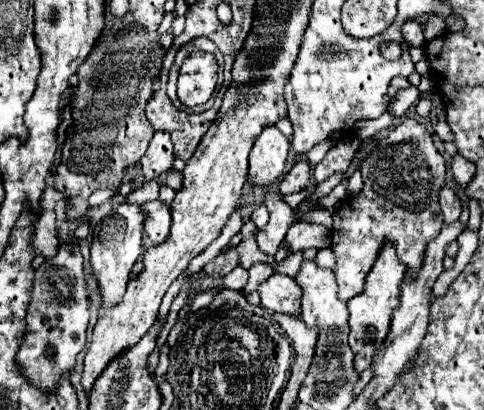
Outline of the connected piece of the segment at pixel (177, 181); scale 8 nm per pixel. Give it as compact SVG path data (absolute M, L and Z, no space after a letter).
M166 171L158 177L160 185L170 185L172 189L178 191L178 187L182 187L182 175L178 171Z

